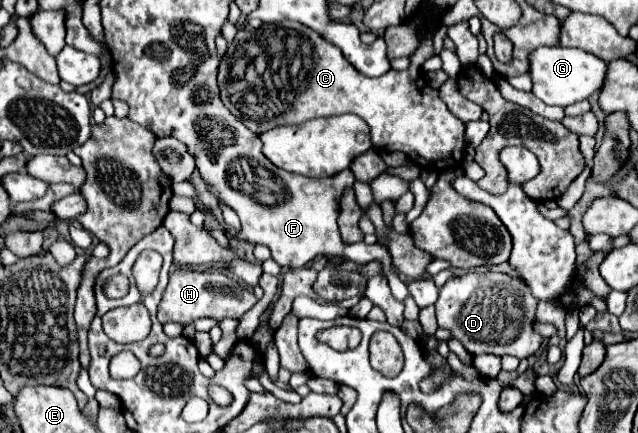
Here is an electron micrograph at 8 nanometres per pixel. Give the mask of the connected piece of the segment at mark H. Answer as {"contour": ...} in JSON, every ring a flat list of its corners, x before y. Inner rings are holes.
{"contour":[[176,268,170,274,170,282,166,286,164,298,158,308,158,320,162,324,166,322,180,322,180,324,190,324,198,318,240,318,244,312,248,312,256,304,256,296,242,288,234,278,224,276,220,272,196,272,188,268]]}

